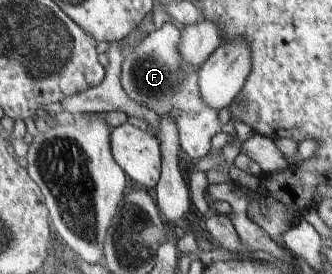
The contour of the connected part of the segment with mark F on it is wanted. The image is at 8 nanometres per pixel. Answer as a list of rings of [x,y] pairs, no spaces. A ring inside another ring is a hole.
[[[167,21],[161,28],[148,34],[147,38],[142,40],[133,52],[126,54],[125,58],[123,58],[121,82],[124,91],[127,91],[128,97],[132,101],[151,108],[158,114],[159,118],[165,119],[165,113],[170,113],[174,121],[176,121],[181,149],[192,159],[202,159],[202,157],[206,157],[208,152],[210,152],[212,137],[222,131],[222,123],[220,123],[218,109],[209,106],[201,94],[201,87],[199,86],[200,69],[186,62],[181,54],[181,39],[181,31],[170,21]]]

